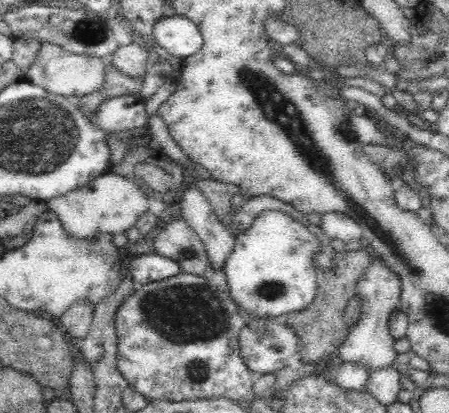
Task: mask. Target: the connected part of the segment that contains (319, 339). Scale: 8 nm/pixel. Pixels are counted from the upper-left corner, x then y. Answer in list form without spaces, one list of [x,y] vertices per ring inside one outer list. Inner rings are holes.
[[[367,246],[357,250],[343,250],[334,252],[331,268],[322,270],[325,281],[317,287],[316,295],[308,307],[284,316],[286,324],[294,328],[298,334],[299,345],[306,350],[302,357],[303,363],[314,363],[316,366],[325,363],[333,353],[338,353],[343,341],[347,337],[348,327],[343,315],[348,302],[356,295],[358,278],[371,264],[372,253]]]

